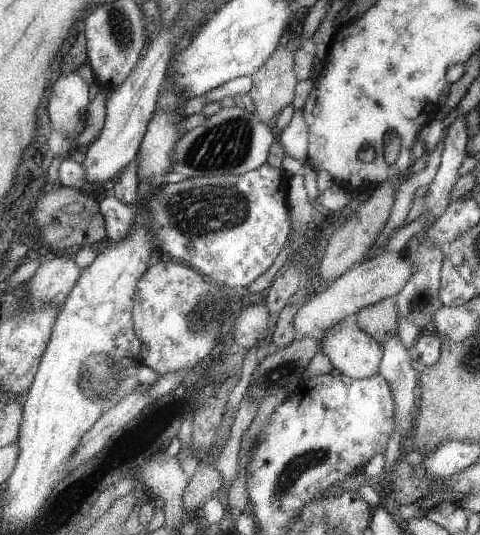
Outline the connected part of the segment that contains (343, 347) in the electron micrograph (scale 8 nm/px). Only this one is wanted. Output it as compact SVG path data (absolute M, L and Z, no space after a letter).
M342 321L337 324L341 326L338 331L323 331L317 336L318 348L330 360L332 368L337 368L341 374L352 379L362 379L377 374L380 360L383 358L383 346L364 329L359 328L357 323L344 327L341 325Z

